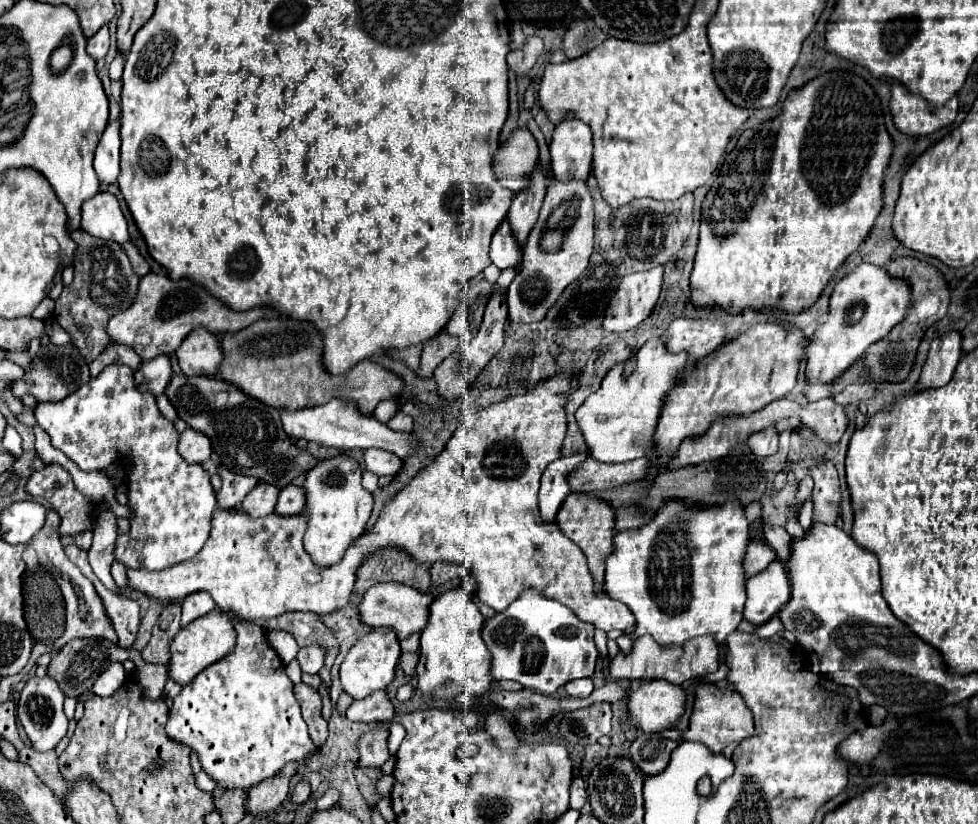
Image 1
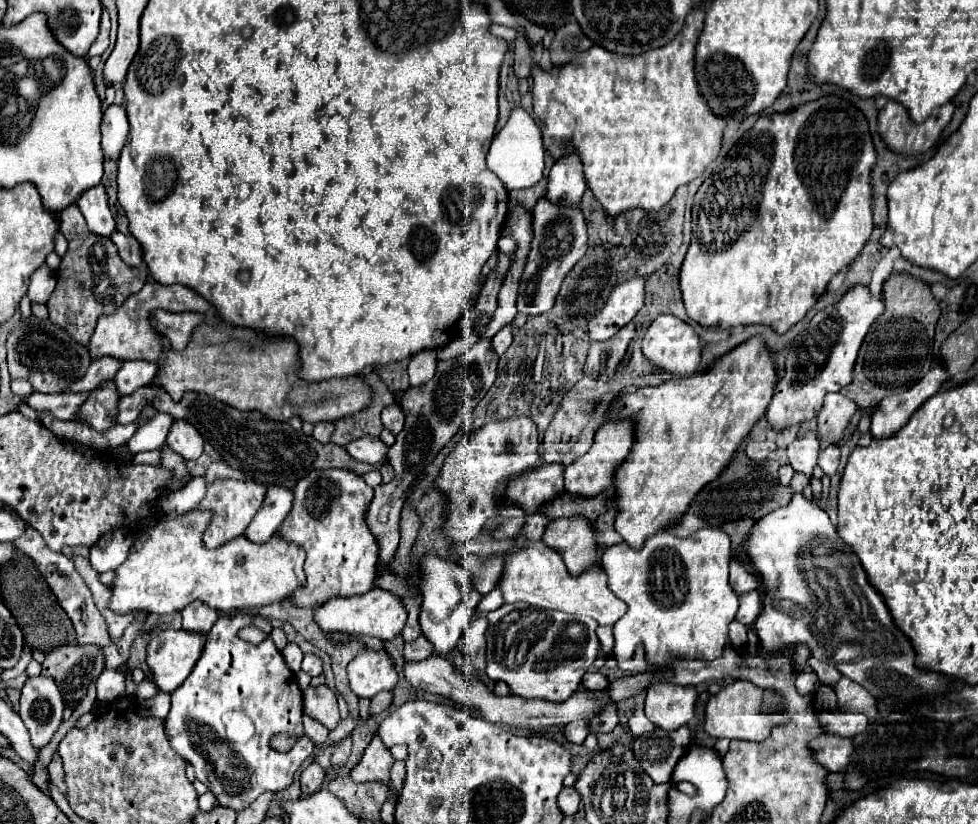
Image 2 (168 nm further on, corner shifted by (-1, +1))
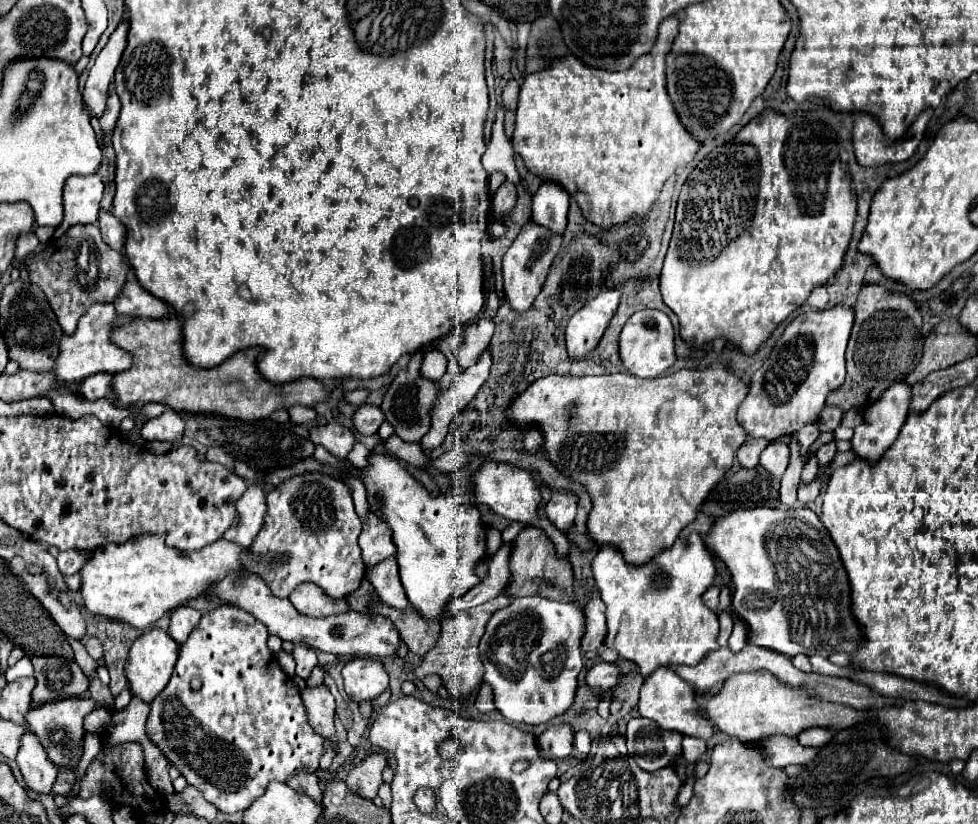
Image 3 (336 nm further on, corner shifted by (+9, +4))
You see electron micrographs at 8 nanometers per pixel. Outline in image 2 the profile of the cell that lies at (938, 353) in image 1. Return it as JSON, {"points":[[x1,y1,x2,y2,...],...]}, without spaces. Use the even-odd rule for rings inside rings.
{"points":[[937,364,929,374,923,376,913,388,901,394,891,394,879,402,879,408,871,414,871,436,873,438,891,438,897,434,923,402,941,390,941,384,947,380,945,368]]}

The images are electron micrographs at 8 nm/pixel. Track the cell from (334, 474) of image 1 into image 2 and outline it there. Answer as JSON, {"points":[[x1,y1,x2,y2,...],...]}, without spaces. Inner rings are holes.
{"points":[[313,470,293,488,293,508,277,534,299,544,307,552,307,582,291,594,295,606,313,606,333,596,365,594,373,588,379,546,367,528,365,514,373,500,373,488,349,470]]}

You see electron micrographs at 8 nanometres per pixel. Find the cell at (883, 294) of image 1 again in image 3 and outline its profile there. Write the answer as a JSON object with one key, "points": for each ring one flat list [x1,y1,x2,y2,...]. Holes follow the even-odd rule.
{"points":[[835,305,823,311,801,313,787,325,763,367,751,377,749,395,739,407,737,419,749,437,775,441,817,421,827,395,845,381,845,349,853,321,853,307]]}

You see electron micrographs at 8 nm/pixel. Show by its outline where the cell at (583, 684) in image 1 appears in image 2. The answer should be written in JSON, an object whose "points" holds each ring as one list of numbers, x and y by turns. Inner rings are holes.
{"points":[[587,672,583,676,583,686,591,692,597,692,597,690,605,690,609,686,609,680,601,672]]}

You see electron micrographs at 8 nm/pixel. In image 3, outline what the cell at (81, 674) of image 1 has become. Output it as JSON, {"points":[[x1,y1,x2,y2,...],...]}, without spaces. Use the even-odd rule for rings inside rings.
{"points":[[35,655,31,661,37,679,37,687,33,689,35,705,67,697,81,697,89,689,89,681,85,679,75,659]]}

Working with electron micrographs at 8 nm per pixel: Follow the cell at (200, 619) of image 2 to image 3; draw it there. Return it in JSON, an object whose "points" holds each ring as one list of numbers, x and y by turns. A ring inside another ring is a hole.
{"points":[[179,607,177,611,171,613,169,635,171,635,177,643,187,641,189,633,197,627,199,619,201,619,201,611,193,609,193,607]]}

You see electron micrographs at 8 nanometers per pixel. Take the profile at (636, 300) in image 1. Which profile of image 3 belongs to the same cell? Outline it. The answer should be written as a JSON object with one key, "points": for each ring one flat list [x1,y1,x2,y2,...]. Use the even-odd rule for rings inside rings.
{"points":[[609,289,601,291,593,301,581,307,567,325,565,341,571,359,587,357,603,337,613,313,621,301,621,291]]}

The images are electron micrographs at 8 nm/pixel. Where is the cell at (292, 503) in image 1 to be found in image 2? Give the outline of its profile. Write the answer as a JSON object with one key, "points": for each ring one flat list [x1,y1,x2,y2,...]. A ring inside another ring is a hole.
{"points":[[269,486,265,494,265,502,259,508,255,520,247,526,245,536,257,544,267,542,273,536,273,532,281,526,287,512,291,510,291,502,293,502,293,494,289,488]]}

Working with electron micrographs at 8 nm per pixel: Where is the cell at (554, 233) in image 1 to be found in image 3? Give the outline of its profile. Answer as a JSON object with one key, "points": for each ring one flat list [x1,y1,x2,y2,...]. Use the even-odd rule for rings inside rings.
{"points":[[529,221,517,235,517,239,513,241,513,245,509,247,509,251,503,257,503,279,505,279,505,295,509,305,515,311,527,311,533,303,533,299,539,295,545,277,549,273,549,267,559,251,563,243,563,235,561,233,553,233,547,227,535,225,533,221]]}

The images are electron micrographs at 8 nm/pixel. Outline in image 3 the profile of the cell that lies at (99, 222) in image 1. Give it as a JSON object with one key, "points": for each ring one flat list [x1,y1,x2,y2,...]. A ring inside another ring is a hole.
{"points":[[99,175,89,177,69,177,65,183,65,223,57,227,55,235,67,231,71,225,97,223,99,201,103,197,103,181]]}

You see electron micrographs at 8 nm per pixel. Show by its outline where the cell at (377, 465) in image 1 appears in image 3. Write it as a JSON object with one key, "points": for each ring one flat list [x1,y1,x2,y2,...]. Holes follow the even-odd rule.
{"points":[[327,423,323,429,313,427,311,429,311,439,313,439,315,445,321,443,331,455,341,457,341,459,351,453,351,449,357,441,355,435,349,429,345,429,341,425,333,425,333,423]]}

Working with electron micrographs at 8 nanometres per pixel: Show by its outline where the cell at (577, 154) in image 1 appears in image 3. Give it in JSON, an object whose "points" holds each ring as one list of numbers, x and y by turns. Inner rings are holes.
{"points":[[543,181,533,195,533,221,549,227,551,231,563,233,567,225,571,195,555,181]]}

